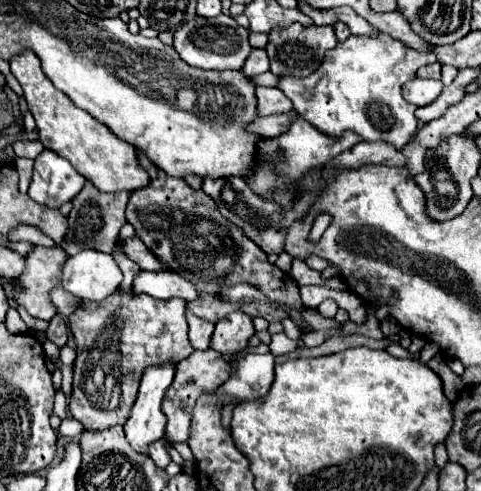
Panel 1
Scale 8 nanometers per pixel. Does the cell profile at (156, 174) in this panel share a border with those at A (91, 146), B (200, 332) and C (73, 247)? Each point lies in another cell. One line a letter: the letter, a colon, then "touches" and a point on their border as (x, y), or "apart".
A: touches (143, 169)
B: touches (200, 317)
C: touches (126, 207)

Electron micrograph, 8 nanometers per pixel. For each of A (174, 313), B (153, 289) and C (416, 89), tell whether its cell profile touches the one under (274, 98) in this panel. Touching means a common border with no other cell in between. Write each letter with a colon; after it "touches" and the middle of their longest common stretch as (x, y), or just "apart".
A: apart
B: apart
C: apart

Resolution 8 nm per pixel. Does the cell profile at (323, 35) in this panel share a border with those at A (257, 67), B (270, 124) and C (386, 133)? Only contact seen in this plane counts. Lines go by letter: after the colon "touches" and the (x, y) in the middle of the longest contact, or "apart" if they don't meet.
A: touches (268, 59)
B: apart
C: touches (312, 71)

